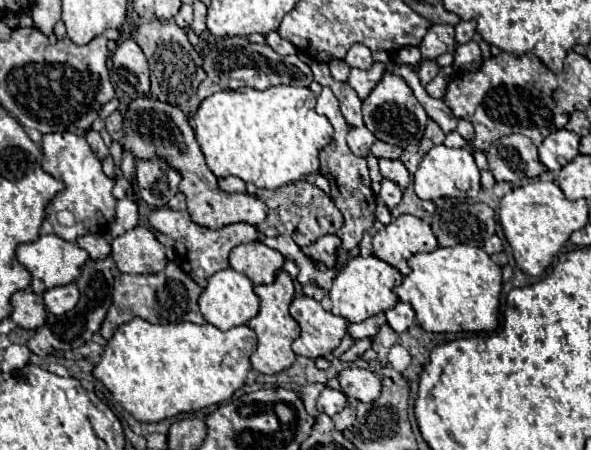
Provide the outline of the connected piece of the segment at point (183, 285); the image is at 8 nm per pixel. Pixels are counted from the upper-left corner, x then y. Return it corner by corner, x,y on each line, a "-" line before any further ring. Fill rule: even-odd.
170,263
174,269
160,271
156,275
116,275
114,293
112,293
112,305
108,309
108,315
102,325
102,333
106,329
114,331
116,327
128,323
132,317
142,317
150,323
204,323
204,317
198,309
198,297
202,293
202,287
196,285
180,267

